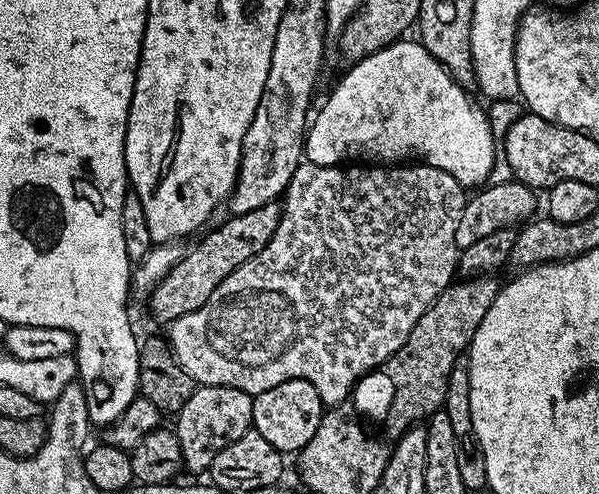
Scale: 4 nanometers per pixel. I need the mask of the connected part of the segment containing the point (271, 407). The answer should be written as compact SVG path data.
M287 379L274 389L258 393L252 400L251 430L262 433L270 445L281 453L298 453L314 437L314 432L322 421L326 405L318 397L318 389L305 379Z

